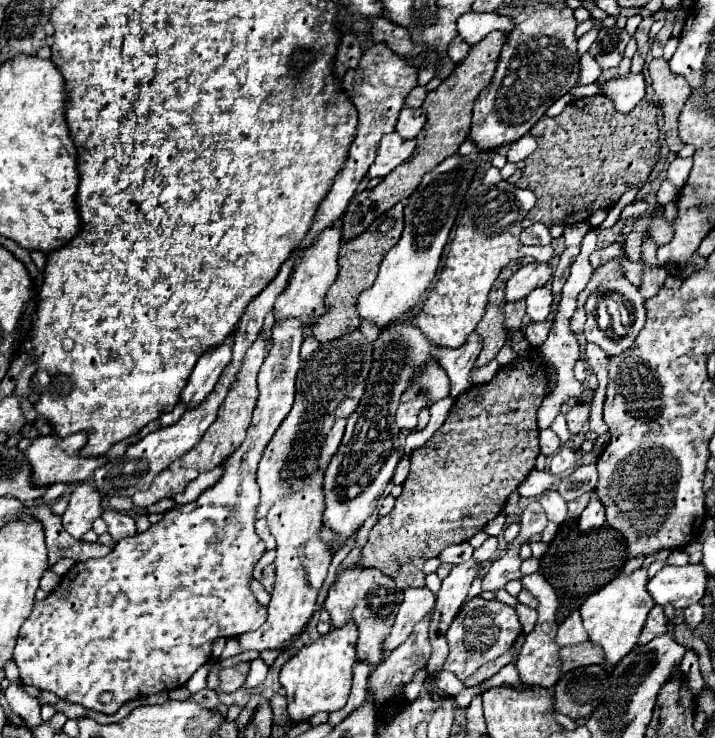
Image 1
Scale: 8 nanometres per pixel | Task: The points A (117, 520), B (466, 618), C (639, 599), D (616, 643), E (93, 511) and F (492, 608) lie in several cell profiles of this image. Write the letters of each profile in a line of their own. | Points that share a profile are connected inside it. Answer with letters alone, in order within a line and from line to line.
A
B F
C D
E

